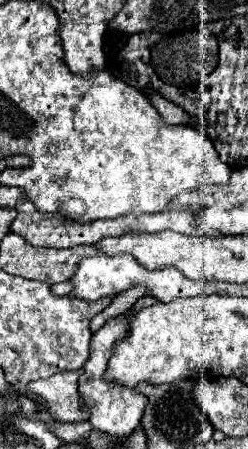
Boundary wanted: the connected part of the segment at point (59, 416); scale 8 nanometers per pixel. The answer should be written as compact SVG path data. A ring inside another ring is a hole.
M82 370L58 372L50 378L32 382L32 386L28 386L28 390L30 390L30 394L34 394L46 402L48 410L52 412L52 416L56 420L60 420L60 422L88 420L88 412L80 410L80 392L76 390L80 374L82 374Z

